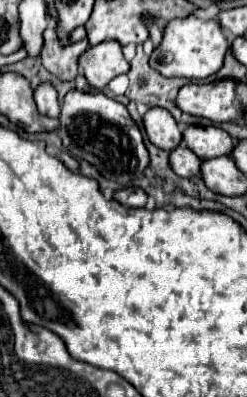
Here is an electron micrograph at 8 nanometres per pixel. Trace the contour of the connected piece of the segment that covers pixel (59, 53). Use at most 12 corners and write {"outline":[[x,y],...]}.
{"outline":[[47,28],[41,50],[43,66],[61,80],[75,80],[77,60],[89,46],[87,38],[59,46]]}

